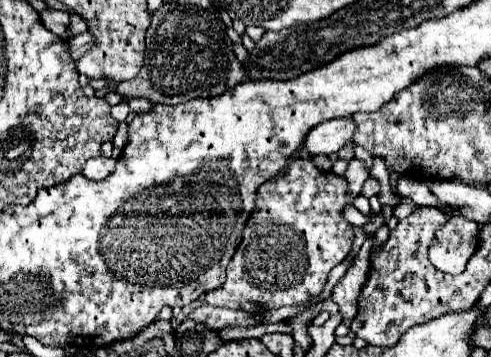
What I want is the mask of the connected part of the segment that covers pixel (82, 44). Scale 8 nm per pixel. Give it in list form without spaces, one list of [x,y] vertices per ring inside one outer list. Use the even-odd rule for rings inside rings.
[[[84,32],[84,34],[78,34],[78,36],[74,36],[72,40],[68,40],[70,42],[70,46],[68,46],[68,50],[70,50],[70,56],[72,58],[80,58],[80,56],[84,56],[92,46],[96,46],[96,38],[92,36],[92,32]]]

